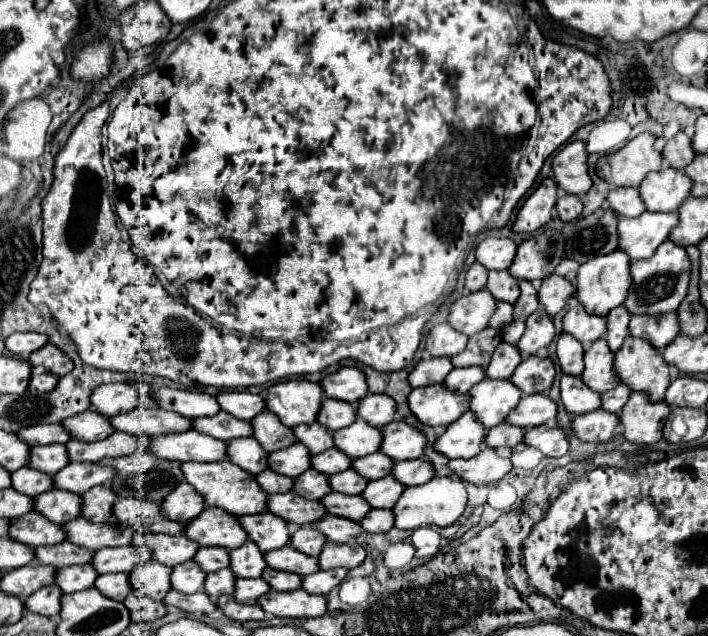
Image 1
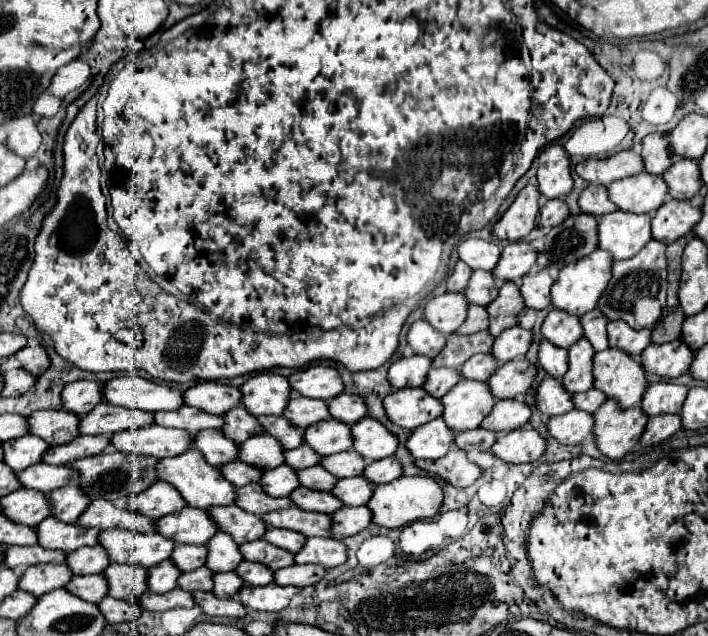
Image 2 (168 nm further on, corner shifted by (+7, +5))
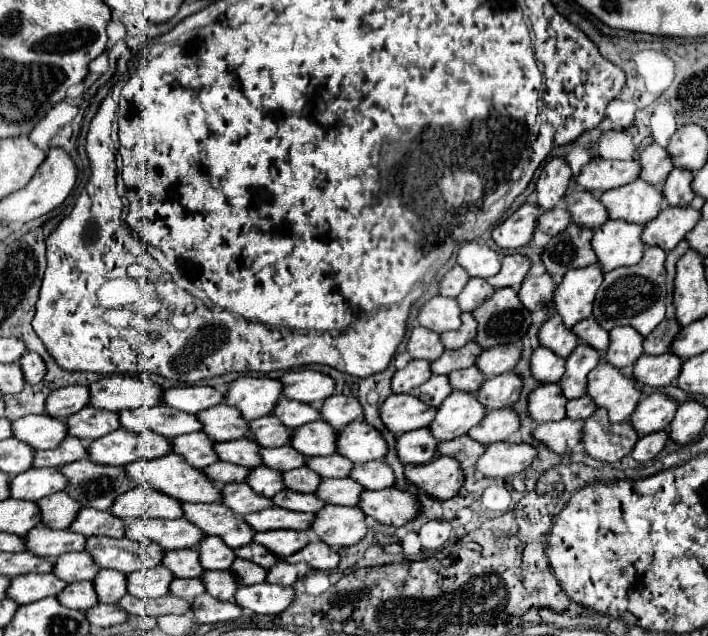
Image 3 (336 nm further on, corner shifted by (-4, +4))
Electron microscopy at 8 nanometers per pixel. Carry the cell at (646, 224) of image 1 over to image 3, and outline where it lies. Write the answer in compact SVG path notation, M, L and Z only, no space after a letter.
M607 220L603 228L595 230L591 246L603 266L603 272L611 272L619 266L635 266L647 248L641 240L643 224L623 222L623 220Z

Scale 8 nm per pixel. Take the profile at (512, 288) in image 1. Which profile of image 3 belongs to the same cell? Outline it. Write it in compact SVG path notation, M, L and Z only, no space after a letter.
M471 278L467 282L467 286L463 288L463 292L457 296L457 302L459 302L459 308L463 312L473 312L485 300L489 300L493 294L495 294L495 288L491 284L487 284L487 280Z

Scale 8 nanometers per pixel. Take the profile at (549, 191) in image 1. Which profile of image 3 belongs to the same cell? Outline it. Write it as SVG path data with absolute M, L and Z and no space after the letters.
M535 202L523 204L503 224L493 228L493 240L499 248L521 248L533 238L537 218L543 210Z

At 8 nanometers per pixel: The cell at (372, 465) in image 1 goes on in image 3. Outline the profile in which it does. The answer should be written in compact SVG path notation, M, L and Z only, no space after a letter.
M341 454L309 458L307 466L311 470L315 470L321 478L347 478L351 474L351 470L353 470L353 462L343 458Z

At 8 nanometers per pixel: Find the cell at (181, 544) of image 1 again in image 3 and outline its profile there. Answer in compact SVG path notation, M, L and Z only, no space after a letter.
M91 536L87 538L87 552L97 560L99 566L103 568L113 568L113 564L133 564L131 570L121 570L119 572L135 572L141 570L139 564L145 564L145 568L153 568L161 564L165 550L151 542L151 544L141 544L129 538L109 538L109 536Z

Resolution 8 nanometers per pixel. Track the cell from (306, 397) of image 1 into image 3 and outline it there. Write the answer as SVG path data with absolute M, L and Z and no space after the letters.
M243 376L231 382L227 390L227 404L235 406L247 420L269 416L283 394L283 384L279 382L281 380Z

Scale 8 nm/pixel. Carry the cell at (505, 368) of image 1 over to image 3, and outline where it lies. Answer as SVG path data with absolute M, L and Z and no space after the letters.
M471 366L467 370L459 370L459 372L451 372L449 374L451 386L455 390L463 390L463 392L479 392L481 384L487 380L487 376L483 376L483 372L477 366Z

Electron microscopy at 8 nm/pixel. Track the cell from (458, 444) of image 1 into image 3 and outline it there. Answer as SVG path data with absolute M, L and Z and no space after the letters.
M419 428L401 434L395 448L403 464L427 464L437 456L437 446L439 440L433 436L431 428Z

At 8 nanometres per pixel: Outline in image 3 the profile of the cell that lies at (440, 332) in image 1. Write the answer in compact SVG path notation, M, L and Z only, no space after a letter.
M417 326L417 328L413 328L413 332L411 332L407 350L409 350L409 354L411 354L413 358L423 358L423 360L433 362L433 360L437 360L437 358L443 354L445 346L443 346L441 336L439 336L437 332L427 330L427 328L423 328L423 326Z

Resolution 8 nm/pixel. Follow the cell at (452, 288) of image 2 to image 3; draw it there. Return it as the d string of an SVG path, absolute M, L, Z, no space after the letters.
M455 266L453 270L449 270L445 276L443 276L443 280L441 280L441 284L439 284L439 294L441 296L449 296L449 298L457 298L459 296L459 292L465 288L465 284L469 282L469 278L471 276L467 276L467 270L465 268L461 268L461 266Z

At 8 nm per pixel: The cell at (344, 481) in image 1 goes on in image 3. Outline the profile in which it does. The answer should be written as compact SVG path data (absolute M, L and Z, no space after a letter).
M307 466L295 468L291 472L283 472L283 480L285 480L289 490L303 492L303 494L315 492L319 488L319 484L321 484L321 478L315 476L315 472L311 468L307 468Z

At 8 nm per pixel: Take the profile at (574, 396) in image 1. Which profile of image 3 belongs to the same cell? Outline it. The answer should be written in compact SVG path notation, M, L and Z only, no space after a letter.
M541 384L529 394L529 414L535 422L563 420L567 416L567 398L563 396L561 384Z

